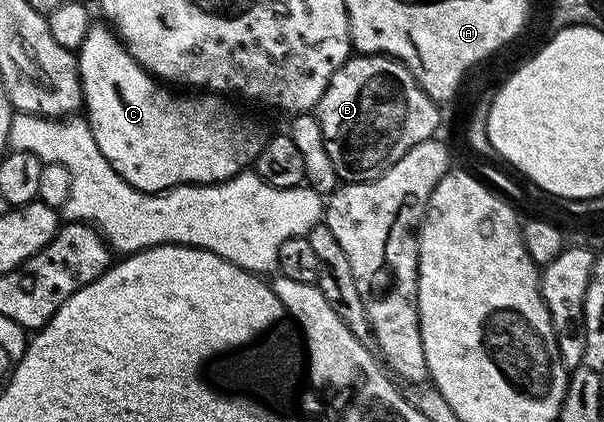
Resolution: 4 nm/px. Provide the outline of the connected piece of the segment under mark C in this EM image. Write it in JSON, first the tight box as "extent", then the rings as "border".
{"extent":[77,23,261,193],"border":[[[92,23],[91,29],[87,32],[85,42],[81,42],[77,59],[79,62],[79,81],[81,82],[81,90],[83,91],[85,119],[89,127],[91,127],[93,138],[101,150],[101,154],[105,154],[105,158],[113,166],[113,170],[117,170],[117,174],[121,174],[121,178],[125,178],[125,182],[129,182],[131,187],[137,189],[137,191],[161,193],[166,192],[169,188],[177,188],[180,184],[220,184],[229,178],[233,178],[238,172],[248,171],[249,166],[254,165],[257,154],[259,153],[261,136],[258,136],[258,134],[223,101],[226,99],[224,99],[222,95],[187,94],[191,96],[174,96],[174,94],[171,93],[174,91],[172,91],[170,87],[164,86],[156,77],[152,76],[150,72],[146,72],[143,67],[127,53],[127,47],[124,46],[122,40],[115,35],[114,31],[112,31],[106,23]]]}

